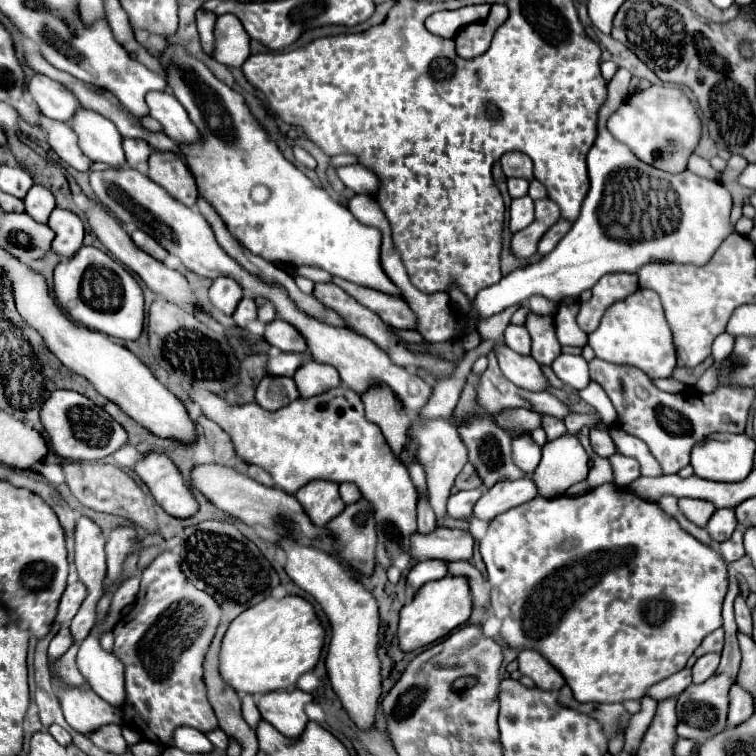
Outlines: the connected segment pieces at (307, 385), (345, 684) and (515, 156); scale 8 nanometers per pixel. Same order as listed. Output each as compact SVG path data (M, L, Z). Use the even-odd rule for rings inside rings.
M307 361L307 363L303 363L303 365L295 371L293 381L295 381L295 385L297 385L297 391L299 391L299 397L301 397L301 399L321 395L321 393L325 393L325 391L341 385L337 369L331 367L331 365L317 363L317 361Z
M279 541L279 547L287 553L287 575L307 593L311 593L317 603L323 607L325 615L331 621L331 643L325 659L329 681L343 707L351 715L351 719L367 729L375 721L377 699L381 695L379 681L379 659L377 659L377 641L379 641L379 613L377 601L373 595L353 577L347 565L343 565L337 557L319 551L315 547L299 545L295 541Z
M507 151L501 155L501 169L507 177L521 177L531 181L533 179L533 163L529 155L521 151Z

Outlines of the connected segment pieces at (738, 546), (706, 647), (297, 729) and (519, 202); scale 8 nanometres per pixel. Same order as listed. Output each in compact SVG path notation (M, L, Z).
M735 529L733 535L729 537L729 541L719 543L719 551L721 551L721 555L723 555L723 559L727 563L741 559L745 555L745 549L743 549L743 531Z
M719 627L703 639L703 643L695 649L695 657L701 657L709 651L721 651L721 649L723 649L723 629Z
M293 689L293 691L273 691L259 697L261 719L271 723L285 737L299 737L307 725L305 705L311 701L311 693Z
M519 197L513 199L511 203L511 211L509 211L509 229L511 233L527 227L533 221L533 199L531 197Z

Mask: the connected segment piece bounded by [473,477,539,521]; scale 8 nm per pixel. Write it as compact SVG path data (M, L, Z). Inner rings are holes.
M521 477L517 481L499 481L497 485L493 485L483 493L483 497L477 501L473 509L473 515L481 521L491 521L503 511L523 505L535 499L537 495L539 495L537 485L529 477Z

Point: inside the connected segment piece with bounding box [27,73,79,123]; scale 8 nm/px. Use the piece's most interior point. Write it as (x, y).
(54, 101)

